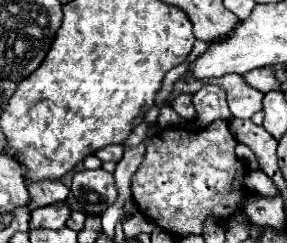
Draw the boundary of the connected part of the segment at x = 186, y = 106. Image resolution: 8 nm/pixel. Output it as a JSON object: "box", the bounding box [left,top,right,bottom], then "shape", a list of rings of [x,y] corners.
{"box":[172,94,196,120],"shape":[[[180,94],[172,100],[172,108],[176,110],[178,116],[182,116],[184,120],[194,120],[196,118],[196,110],[192,106],[192,96],[190,94]]]}

